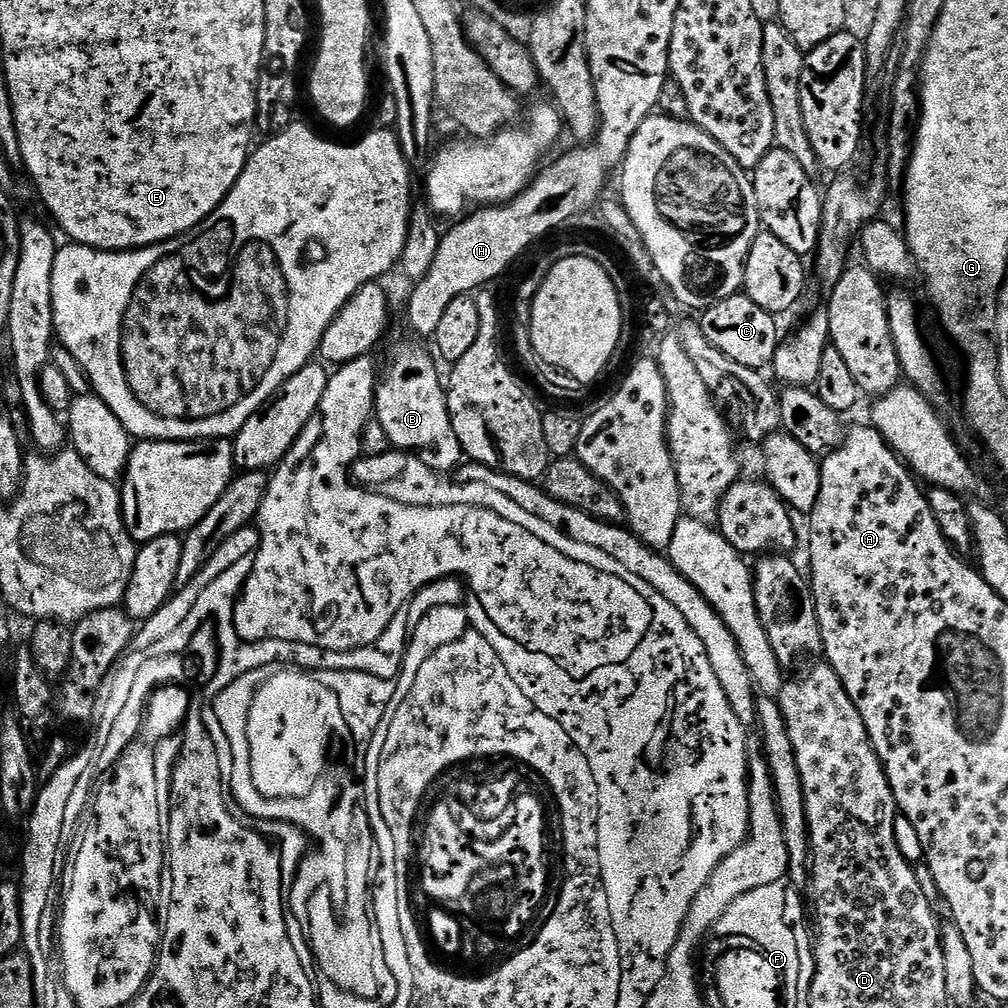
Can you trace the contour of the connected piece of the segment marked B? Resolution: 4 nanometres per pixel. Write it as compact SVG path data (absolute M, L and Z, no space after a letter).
M400 344L393 350L392 361L385 372L383 369L382 379L376 385L374 420L380 423L393 449L410 452L433 472L445 474L459 469L465 454L460 449L458 434L454 434L454 426L450 422L442 372L440 376L436 369L437 361L429 352L416 344Z

